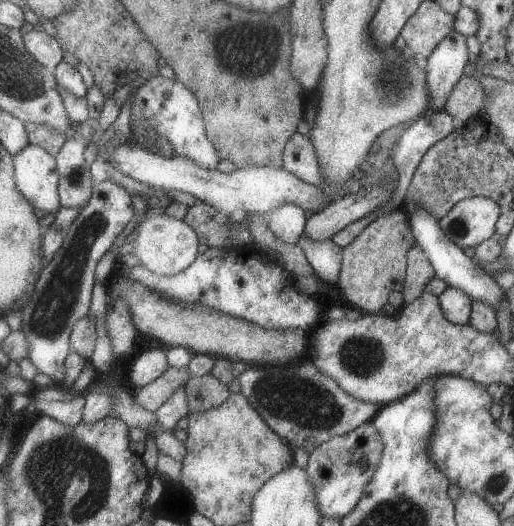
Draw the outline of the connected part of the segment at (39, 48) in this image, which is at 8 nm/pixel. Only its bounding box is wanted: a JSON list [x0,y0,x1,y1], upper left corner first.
[22,30,62,72]

